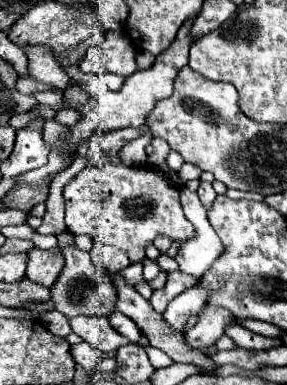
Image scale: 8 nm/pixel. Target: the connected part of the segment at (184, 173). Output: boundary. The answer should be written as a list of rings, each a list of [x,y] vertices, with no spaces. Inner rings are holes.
[[[183,163],[183,167],[179,169],[177,175],[179,175],[181,183],[187,183],[191,179],[199,179],[201,177],[201,169],[197,169],[197,165],[193,165],[193,163]]]

